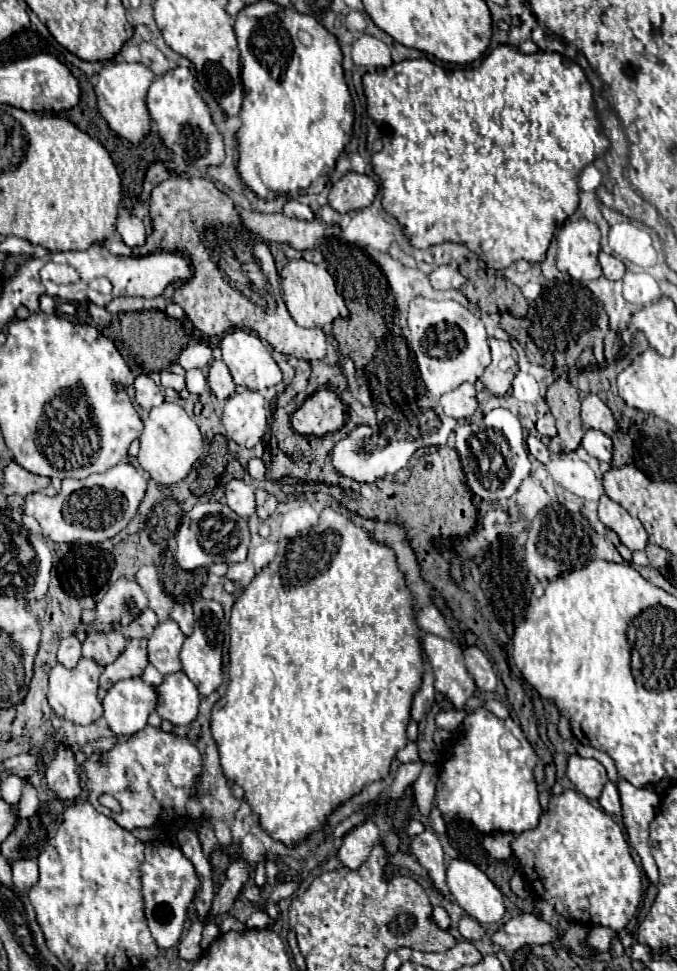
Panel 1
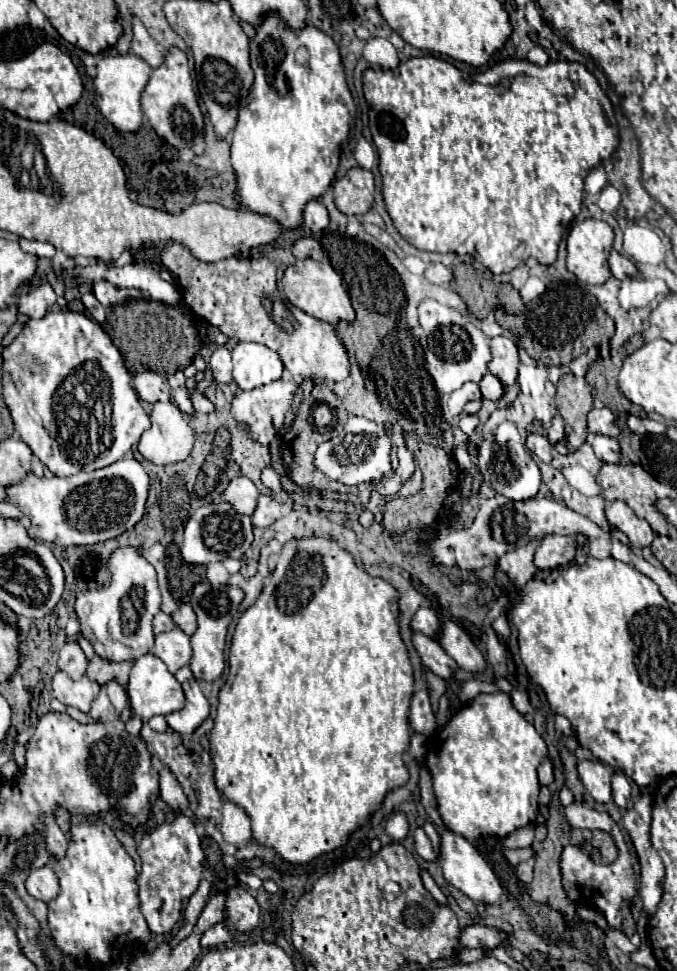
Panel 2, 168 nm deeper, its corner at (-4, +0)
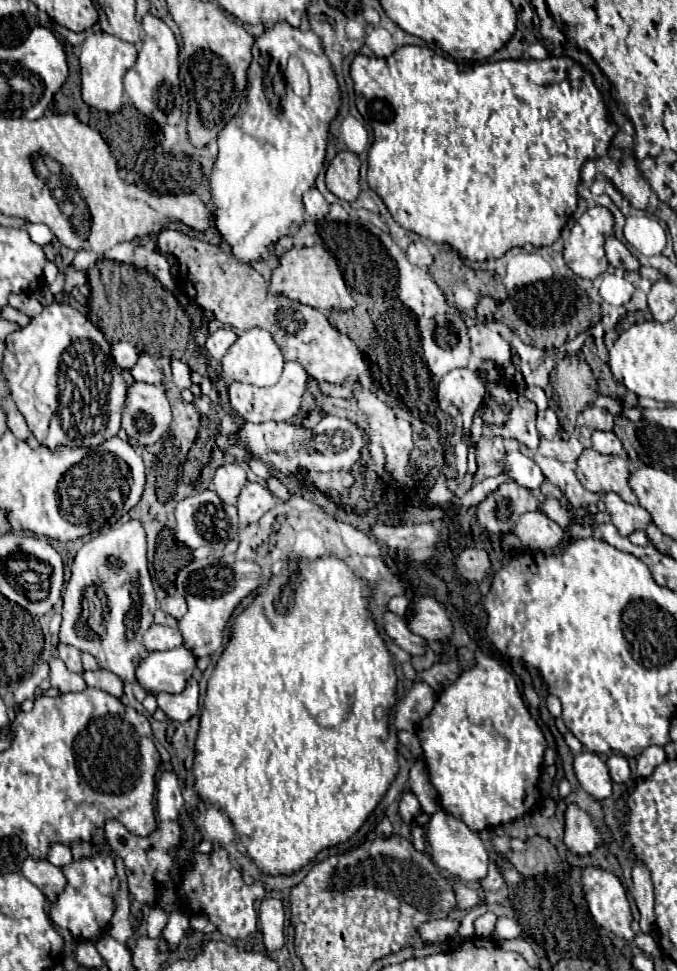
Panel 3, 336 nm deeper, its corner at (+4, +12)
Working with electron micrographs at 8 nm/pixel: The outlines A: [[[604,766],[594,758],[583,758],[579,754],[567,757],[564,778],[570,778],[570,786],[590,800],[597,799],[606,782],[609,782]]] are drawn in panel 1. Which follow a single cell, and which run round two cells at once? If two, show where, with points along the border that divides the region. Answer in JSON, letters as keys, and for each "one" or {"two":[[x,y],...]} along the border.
{"A":"one"}

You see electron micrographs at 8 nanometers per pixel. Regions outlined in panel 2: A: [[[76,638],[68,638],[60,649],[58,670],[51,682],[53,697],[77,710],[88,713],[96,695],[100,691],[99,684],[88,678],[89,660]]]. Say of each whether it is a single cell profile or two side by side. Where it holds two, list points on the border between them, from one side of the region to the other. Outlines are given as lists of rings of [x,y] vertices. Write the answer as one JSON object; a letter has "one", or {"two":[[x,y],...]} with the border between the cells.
{"A":{"two":[[58,669],[73,679],[78,679],[84,674],[86,675]]}}

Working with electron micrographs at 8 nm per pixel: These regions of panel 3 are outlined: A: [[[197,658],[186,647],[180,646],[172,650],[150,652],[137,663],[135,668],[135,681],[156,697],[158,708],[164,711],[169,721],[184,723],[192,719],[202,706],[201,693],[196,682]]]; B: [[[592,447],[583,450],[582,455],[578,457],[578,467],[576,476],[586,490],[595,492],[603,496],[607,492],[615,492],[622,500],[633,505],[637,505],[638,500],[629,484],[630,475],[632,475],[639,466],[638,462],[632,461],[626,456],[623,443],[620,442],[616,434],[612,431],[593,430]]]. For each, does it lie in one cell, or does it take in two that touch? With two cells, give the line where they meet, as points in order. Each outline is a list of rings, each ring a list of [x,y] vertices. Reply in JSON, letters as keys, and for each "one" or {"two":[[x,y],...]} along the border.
{"A":{"two":[[195,676],[193,675],[185,683],[182,691],[178,693],[162,692],[156,697]]},"B":{"two":[[591,448],[601,453],[625,456]]}}

